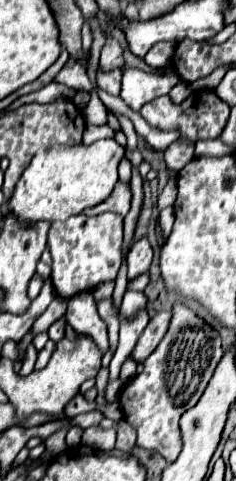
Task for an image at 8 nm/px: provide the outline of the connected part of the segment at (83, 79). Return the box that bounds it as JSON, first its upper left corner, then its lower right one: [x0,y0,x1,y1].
[54,62,94,92]

